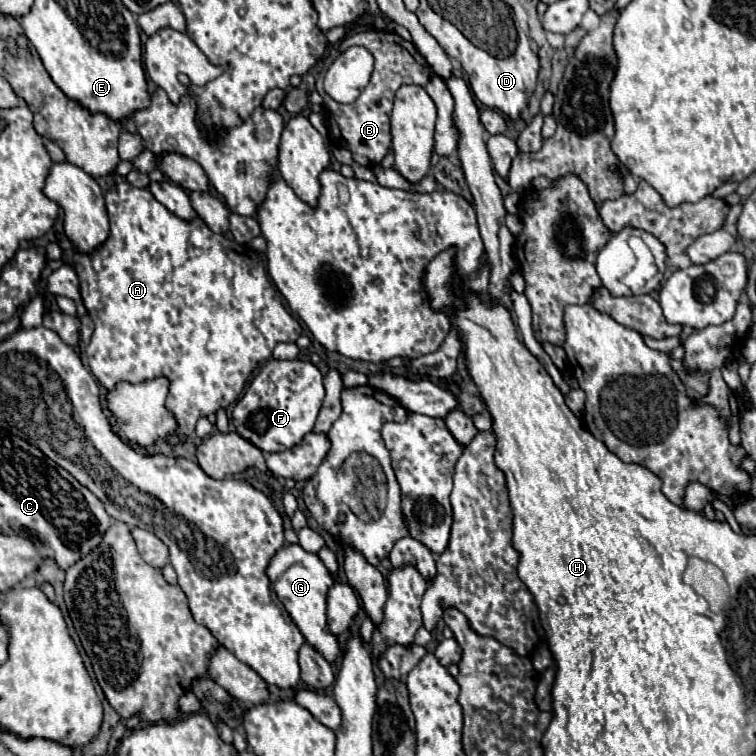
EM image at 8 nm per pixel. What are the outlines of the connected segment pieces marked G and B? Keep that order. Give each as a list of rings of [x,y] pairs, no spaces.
[[[286,543],[268,561],[266,575],[270,579],[272,591],[276,591],[278,599],[290,613],[292,621],[296,623],[296,627],[300,629],[304,639],[312,647],[316,647],[324,657],[328,657],[328,661],[332,663],[340,653],[340,645],[338,645],[338,639],[332,637],[332,633],[328,633],[328,629],[326,629],[324,593],[334,585],[334,581],[332,581],[332,575],[328,573],[328,569],[324,569],[324,563],[320,561],[320,557],[316,553],[306,553],[300,545]]]
[[[362,29],[356,31],[340,41],[340,51],[352,47],[352,45],[362,45],[366,47],[372,57],[374,57],[374,71],[370,77],[370,83],[364,87],[360,97],[350,103],[350,105],[340,105],[334,99],[326,95],[322,89],[322,79],[316,79],[316,91],[324,99],[324,113],[328,119],[328,135],[330,141],[336,147],[344,147],[352,153],[352,159],[360,165],[376,165],[384,159],[384,155],[390,149],[390,111],[392,111],[392,101],[396,95],[396,89],[404,83],[416,83],[416,85],[426,85],[432,77],[432,71],[428,69],[428,63],[424,57],[418,53],[418,49],[410,43],[404,41],[398,33],[394,31],[378,31],[378,29]]]

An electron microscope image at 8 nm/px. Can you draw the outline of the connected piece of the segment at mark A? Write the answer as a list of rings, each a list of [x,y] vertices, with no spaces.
[[[120,181],[120,183],[112,185],[106,191],[104,199],[106,199],[106,211],[108,211],[108,219],[110,219],[110,235],[108,235],[108,239],[98,249],[94,249],[92,253],[74,251],[74,269],[76,269],[78,277],[80,277],[80,293],[82,293],[86,309],[88,309],[88,315],[94,321],[94,335],[92,335],[92,341],[88,343],[88,347],[86,347],[86,359],[88,359],[92,375],[106,389],[112,389],[112,385],[116,385],[116,381],[140,383],[144,379],[166,375],[170,379],[170,393],[168,393],[168,399],[166,399],[166,409],[178,419],[178,431],[174,435],[170,435],[166,441],[176,445],[176,443],[180,443],[182,435],[184,437],[192,437],[194,435],[194,425],[196,425],[196,421],[200,417],[216,413],[218,409],[228,407],[230,403],[234,403],[240,397],[240,393],[242,393],[250,373],[256,369],[256,365],[260,365],[272,357],[272,349],[274,349],[274,345],[278,341],[294,343],[300,337],[302,327],[286,311],[286,307],[280,303],[282,297],[276,291],[276,287],[272,285],[272,281],[270,281],[270,277],[266,273],[264,261],[260,259],[260,255],[252,247],[240,245],[234,239],[228,239],[224,235],[212,233],[208,229],[208,225],[200,217],[196,217],[192,221],[180,219],[178,215],[170,213],[162,203],[158,203],[148,189],[136,189],[130,183],[126,183],[126,181]]]

